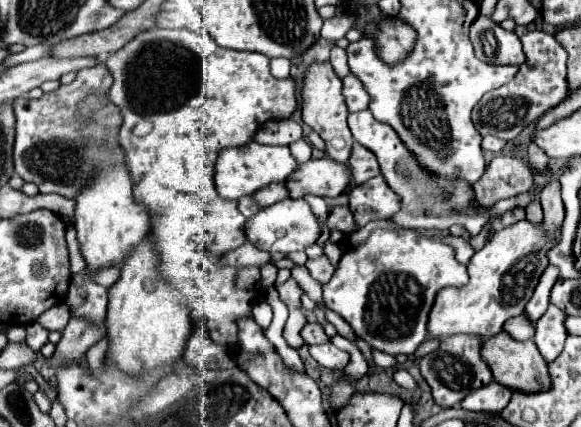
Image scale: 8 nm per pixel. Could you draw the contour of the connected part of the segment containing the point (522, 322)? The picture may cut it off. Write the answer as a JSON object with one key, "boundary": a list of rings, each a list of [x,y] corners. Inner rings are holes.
{"boundary":[[[523,312],[523,316],[513,318],[513,320],[507,320],[503,330],[509,332],[515,340],[529,340],[529,338],[533,338],[533,334],[535,334],[535,324],[533,324],[533,322],[525,316],[525,312]]]}

